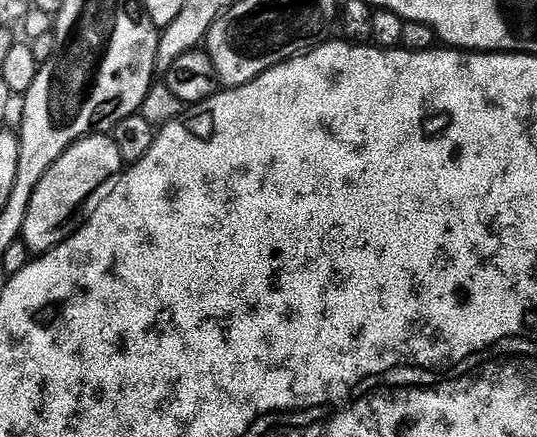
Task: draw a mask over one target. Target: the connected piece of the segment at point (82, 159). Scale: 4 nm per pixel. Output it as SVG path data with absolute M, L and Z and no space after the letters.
M88 135L75 141L40 178L31 201L28 202L20 239L26 244L28 252L30 254L51 252L57 244L67 240L77 228L89 220L94 205L123 171L120 150L116 150L113 135Z

